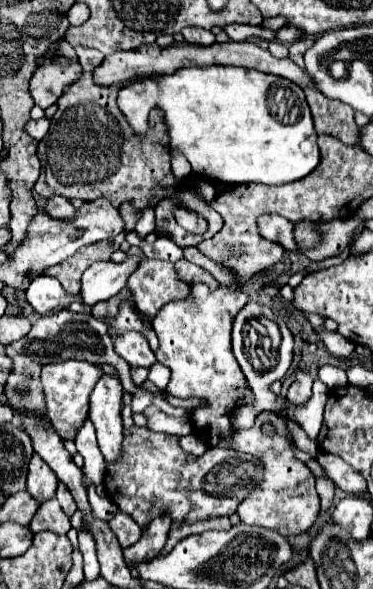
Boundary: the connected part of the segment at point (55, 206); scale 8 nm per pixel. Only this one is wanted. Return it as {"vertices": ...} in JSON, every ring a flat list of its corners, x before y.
{"vertices":[[51,197,41,209,47,211,51,217,71,217,75,213,75,207,65,197]]}

